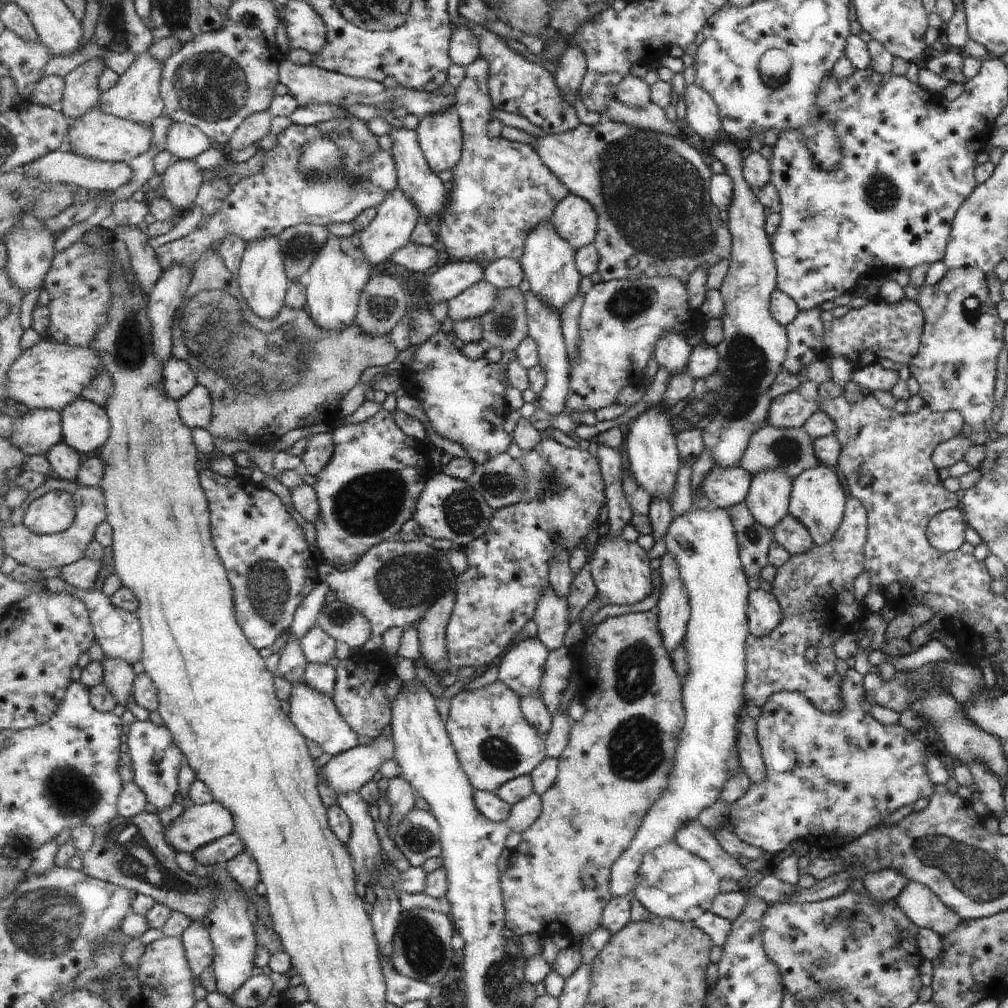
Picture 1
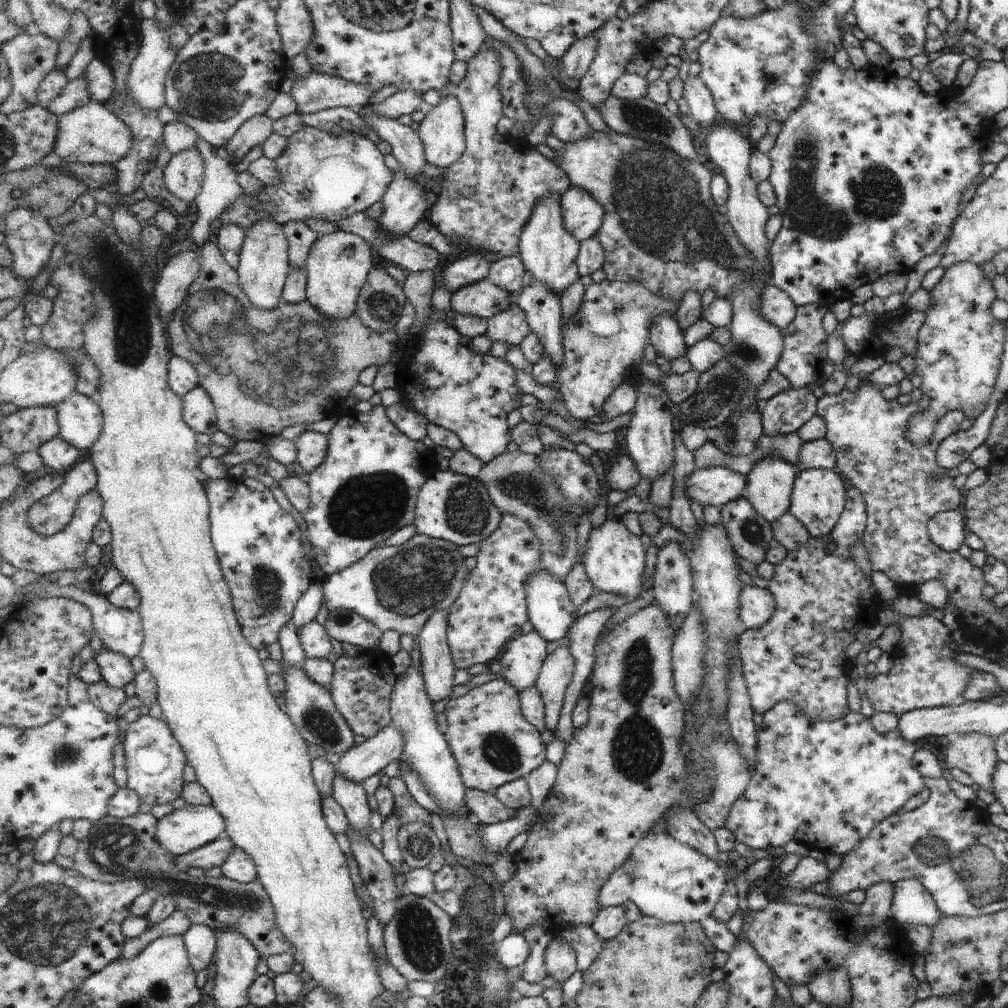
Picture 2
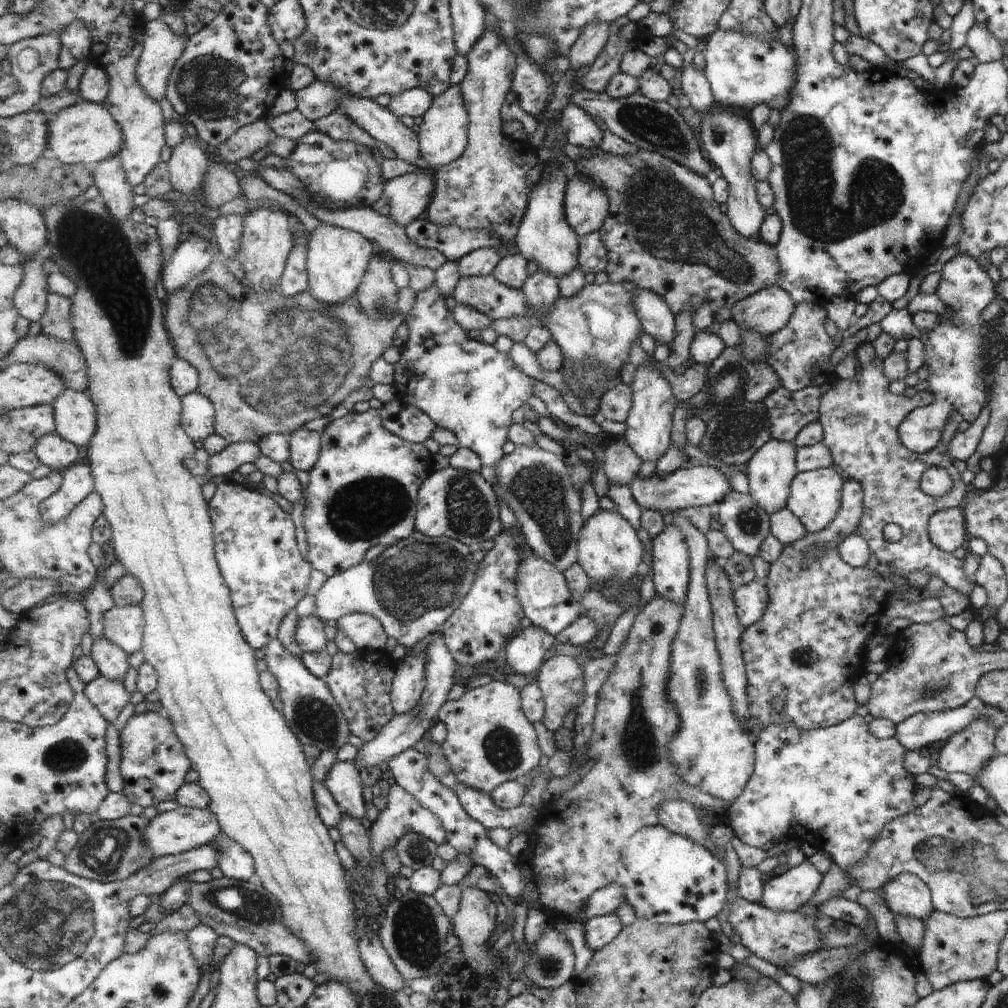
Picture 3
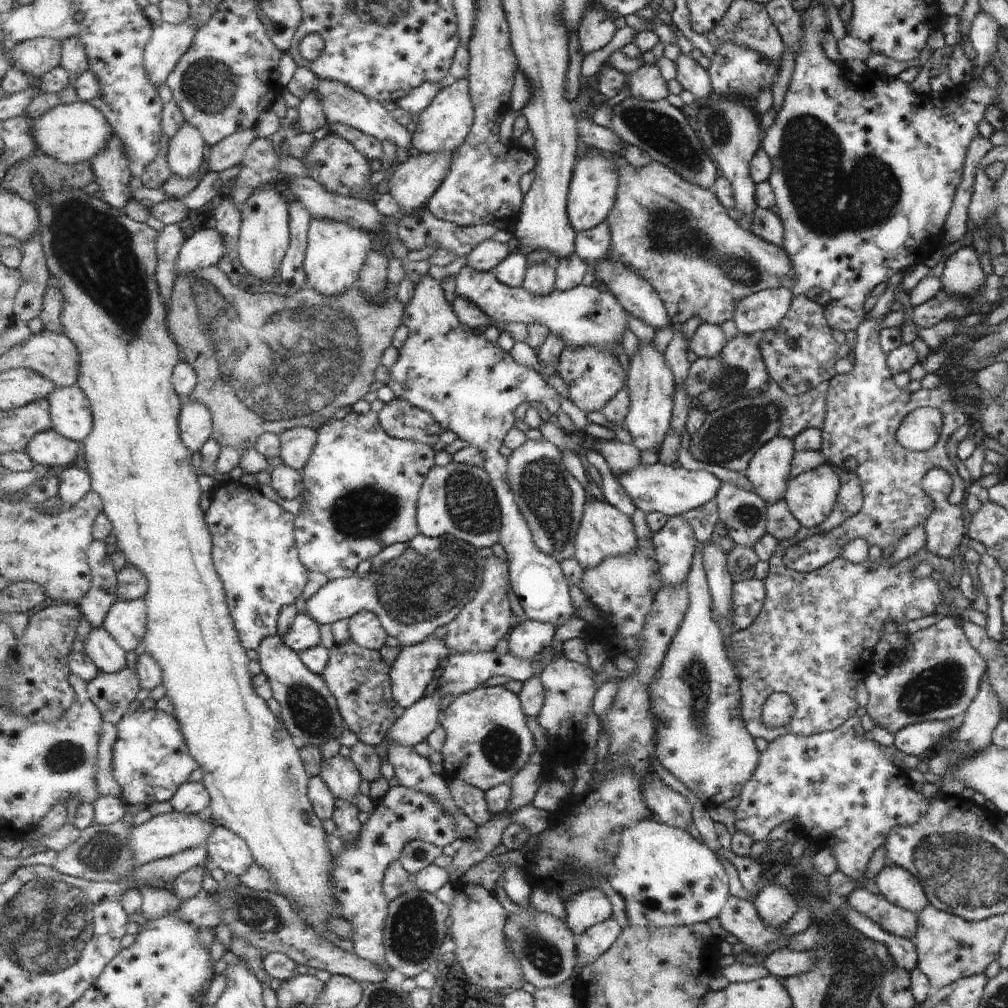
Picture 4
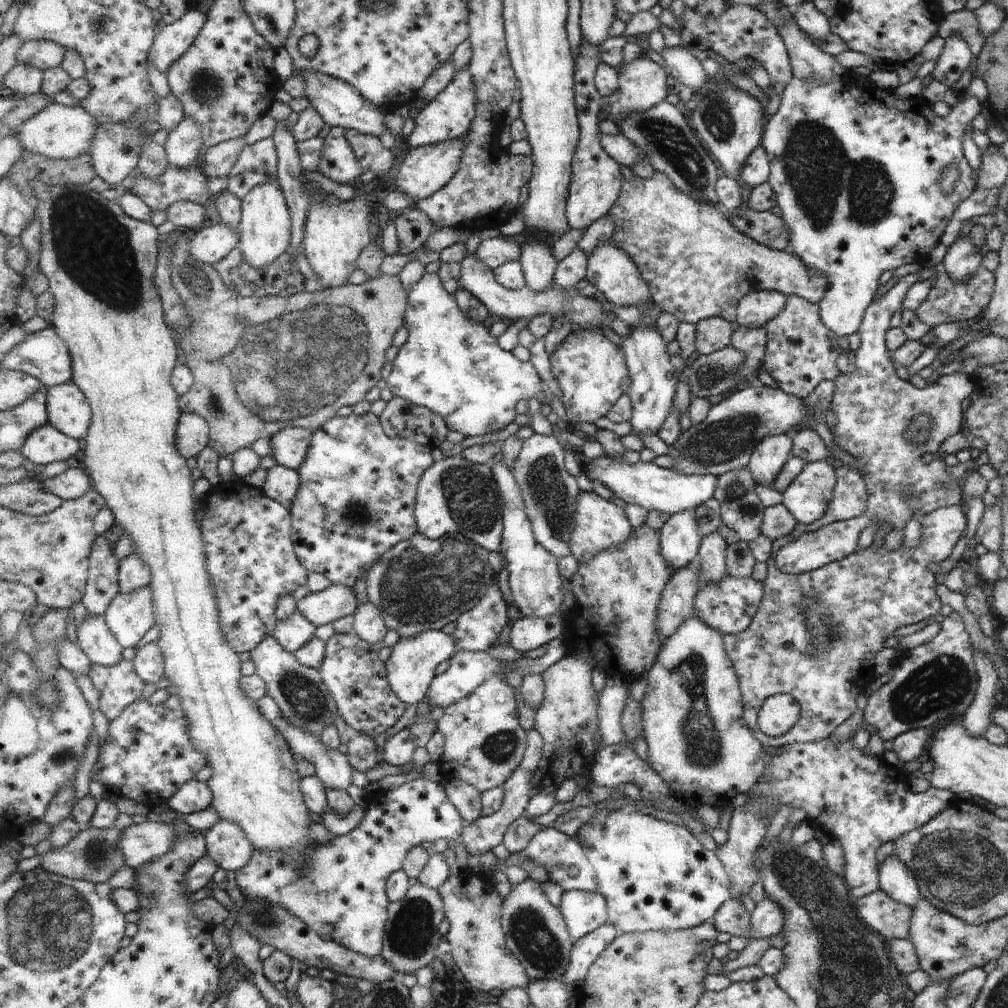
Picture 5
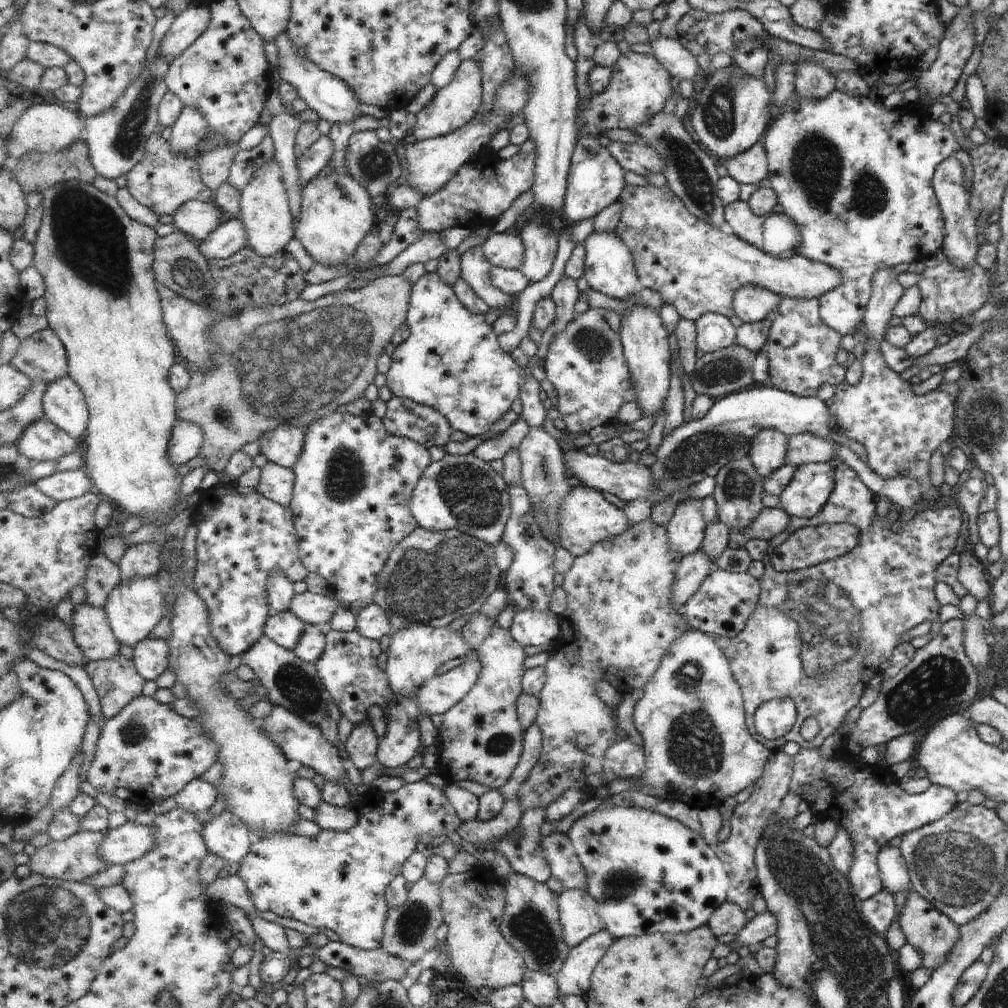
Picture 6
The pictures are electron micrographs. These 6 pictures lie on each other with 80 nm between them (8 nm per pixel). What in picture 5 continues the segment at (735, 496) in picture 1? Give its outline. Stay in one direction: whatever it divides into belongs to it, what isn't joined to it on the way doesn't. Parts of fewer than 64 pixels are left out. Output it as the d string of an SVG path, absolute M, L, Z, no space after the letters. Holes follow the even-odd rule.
M611 458L582 459L582 470L593 482L601 482L627 504L639 505L647 511L663 511L669 516L695 510L715 496L719 478L713 474L677 474L652 463L623 464Z

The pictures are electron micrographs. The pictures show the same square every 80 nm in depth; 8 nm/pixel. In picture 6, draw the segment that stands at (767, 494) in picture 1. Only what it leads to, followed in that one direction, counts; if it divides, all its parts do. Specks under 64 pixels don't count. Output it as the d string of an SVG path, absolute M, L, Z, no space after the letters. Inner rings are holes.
M759 430L751 442L751 462L761 480L786 462L787 437L777 430Z

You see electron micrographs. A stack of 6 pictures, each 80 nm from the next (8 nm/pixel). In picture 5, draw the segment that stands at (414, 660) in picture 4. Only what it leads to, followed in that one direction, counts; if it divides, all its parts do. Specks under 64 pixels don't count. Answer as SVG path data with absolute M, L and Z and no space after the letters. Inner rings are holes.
M440 629L427 630L413 638L400 638L392 647L391 655L386 662L390 684L395 694L407 706L425 702L437 676L435 668L444 660L453 658L457 652L458 647L452 635L448 636Z

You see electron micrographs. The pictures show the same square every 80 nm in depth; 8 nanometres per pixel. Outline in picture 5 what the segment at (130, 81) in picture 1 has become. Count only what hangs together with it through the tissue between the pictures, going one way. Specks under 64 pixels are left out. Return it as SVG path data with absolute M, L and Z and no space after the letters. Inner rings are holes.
M191 8L181 20L159 25L148 59L151 64L166 75L171 66L194 46L203 26L206 26L207 16L201 10Z

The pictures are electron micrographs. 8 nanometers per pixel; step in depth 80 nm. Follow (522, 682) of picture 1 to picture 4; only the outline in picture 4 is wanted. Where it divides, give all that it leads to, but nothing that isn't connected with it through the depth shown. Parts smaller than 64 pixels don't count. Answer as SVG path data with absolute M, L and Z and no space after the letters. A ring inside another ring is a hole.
M527 619L517 622L508 639L508 648L515 658L535 660L539 654L556 641L558 628L553 624Z

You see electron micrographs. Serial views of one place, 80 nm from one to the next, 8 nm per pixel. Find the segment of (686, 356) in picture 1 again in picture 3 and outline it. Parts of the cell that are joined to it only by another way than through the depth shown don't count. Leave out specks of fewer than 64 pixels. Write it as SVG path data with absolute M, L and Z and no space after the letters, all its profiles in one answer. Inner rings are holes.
M625 285L631 292L635 292L635 310L639 312L644 332L653 338L655 344L663 342L671 350L677 336L676 315L655 292L639 286Z

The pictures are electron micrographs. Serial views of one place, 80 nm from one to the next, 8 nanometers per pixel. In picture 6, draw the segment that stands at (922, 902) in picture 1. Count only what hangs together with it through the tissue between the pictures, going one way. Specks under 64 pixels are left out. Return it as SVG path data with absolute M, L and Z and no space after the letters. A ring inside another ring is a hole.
M885 845L877 854L876 860L882 889L888 893L911 890L908 870L905 868L899 848Z

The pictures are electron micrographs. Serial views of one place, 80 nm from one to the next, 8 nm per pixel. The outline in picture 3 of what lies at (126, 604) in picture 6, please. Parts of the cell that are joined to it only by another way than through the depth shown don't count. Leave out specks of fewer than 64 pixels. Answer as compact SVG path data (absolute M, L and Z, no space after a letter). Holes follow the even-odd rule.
M115 606L103 618L104 637L120 647L127 655L142 650L145 620L142 606Z

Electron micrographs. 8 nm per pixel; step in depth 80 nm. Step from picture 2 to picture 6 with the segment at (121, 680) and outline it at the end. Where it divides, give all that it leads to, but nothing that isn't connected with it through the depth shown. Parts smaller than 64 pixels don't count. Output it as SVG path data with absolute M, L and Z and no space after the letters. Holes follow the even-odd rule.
M86 602L75 606L71 630L89 661L110 660L121 652L121 644L109 626L104 608Z

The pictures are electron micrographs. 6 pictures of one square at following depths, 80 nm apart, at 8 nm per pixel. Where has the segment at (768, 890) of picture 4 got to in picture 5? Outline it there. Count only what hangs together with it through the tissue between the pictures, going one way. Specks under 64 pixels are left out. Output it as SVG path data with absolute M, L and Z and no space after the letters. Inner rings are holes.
M767 894L759 900L752 914L754 915L754 928L757 940L776 935L783 928L783 922L785 922L783 910L775 902L775 898L771 900Z

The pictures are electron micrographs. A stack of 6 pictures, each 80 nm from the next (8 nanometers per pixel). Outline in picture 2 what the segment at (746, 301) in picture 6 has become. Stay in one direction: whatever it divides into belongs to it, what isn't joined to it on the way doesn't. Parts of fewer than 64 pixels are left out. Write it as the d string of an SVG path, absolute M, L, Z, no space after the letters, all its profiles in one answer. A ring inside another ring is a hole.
M767 285L767 288L761 292L761 304L759 304L759 314L767 318L773 326L777 326L783 331L794 318L795 304L775 286Z

